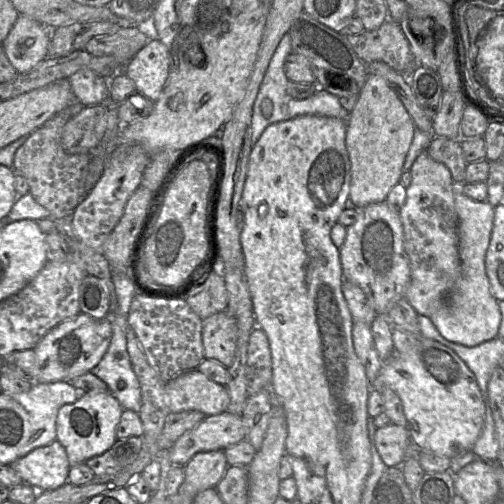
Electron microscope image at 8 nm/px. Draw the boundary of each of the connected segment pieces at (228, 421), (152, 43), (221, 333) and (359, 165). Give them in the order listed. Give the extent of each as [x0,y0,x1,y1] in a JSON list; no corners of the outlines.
[[169,412,246,467],[125,35,171,102],[202,308,237,368],[346,75,414,208]]

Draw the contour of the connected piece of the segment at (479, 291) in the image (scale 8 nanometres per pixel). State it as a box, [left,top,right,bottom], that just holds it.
[429,185,501,347]

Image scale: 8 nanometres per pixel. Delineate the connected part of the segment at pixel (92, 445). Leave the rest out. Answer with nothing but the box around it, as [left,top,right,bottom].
[56,392,123,467]

